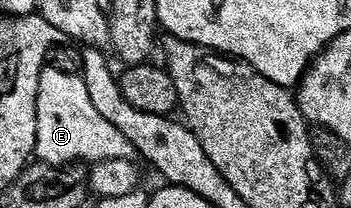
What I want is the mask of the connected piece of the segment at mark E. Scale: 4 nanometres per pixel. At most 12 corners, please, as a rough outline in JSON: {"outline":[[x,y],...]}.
{"outline":[[46,66],[37,91],[42,164],[128,160],[82,77]]}

